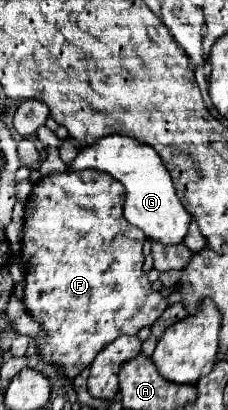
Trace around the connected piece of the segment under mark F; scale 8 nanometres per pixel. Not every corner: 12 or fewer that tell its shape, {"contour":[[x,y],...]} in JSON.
{"contour":[[39,178],[21,230],[25,312],[73,380],[163,314],[125,188]]}

